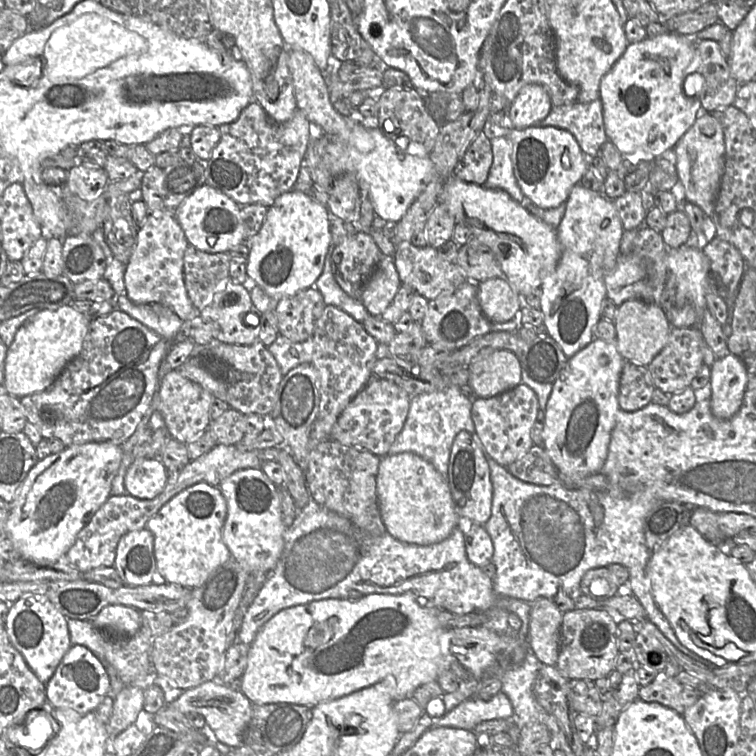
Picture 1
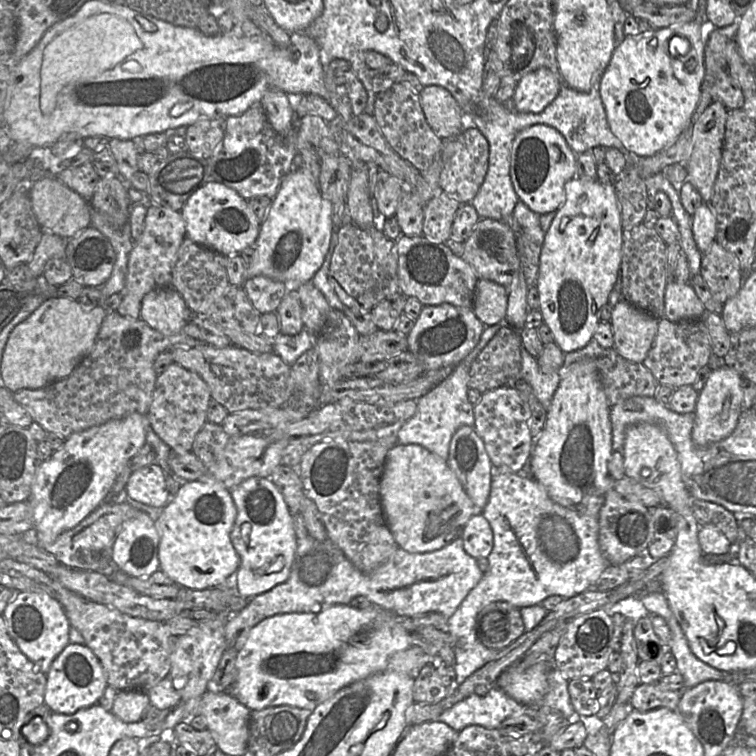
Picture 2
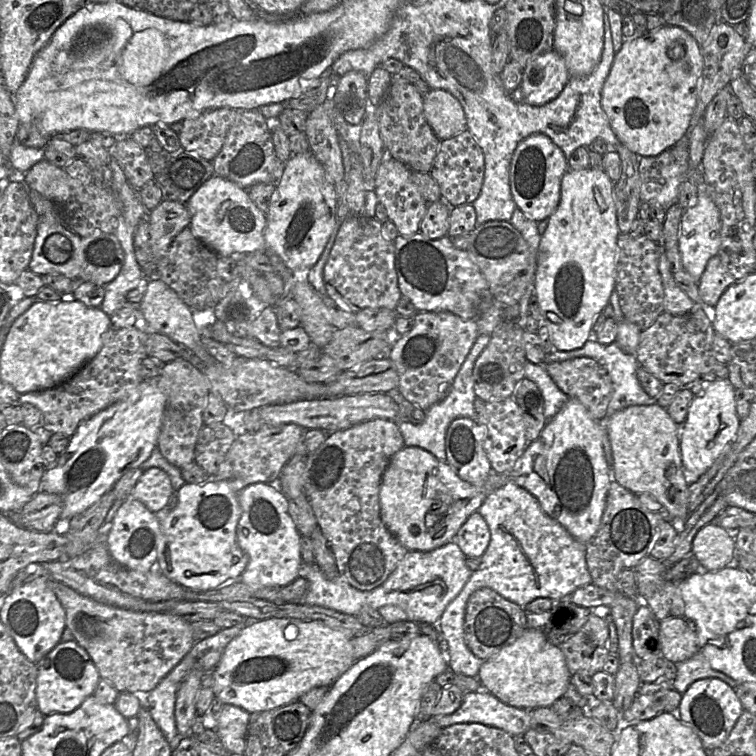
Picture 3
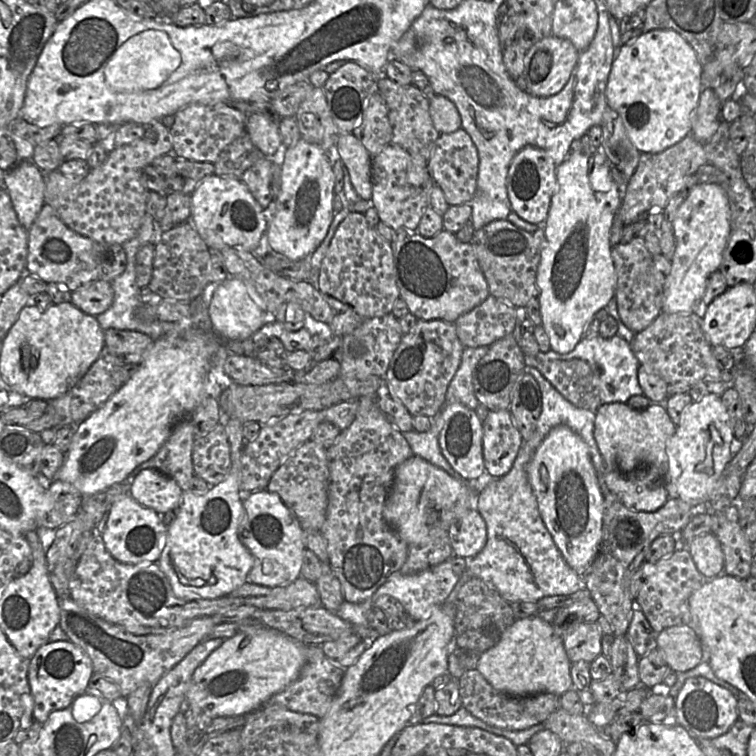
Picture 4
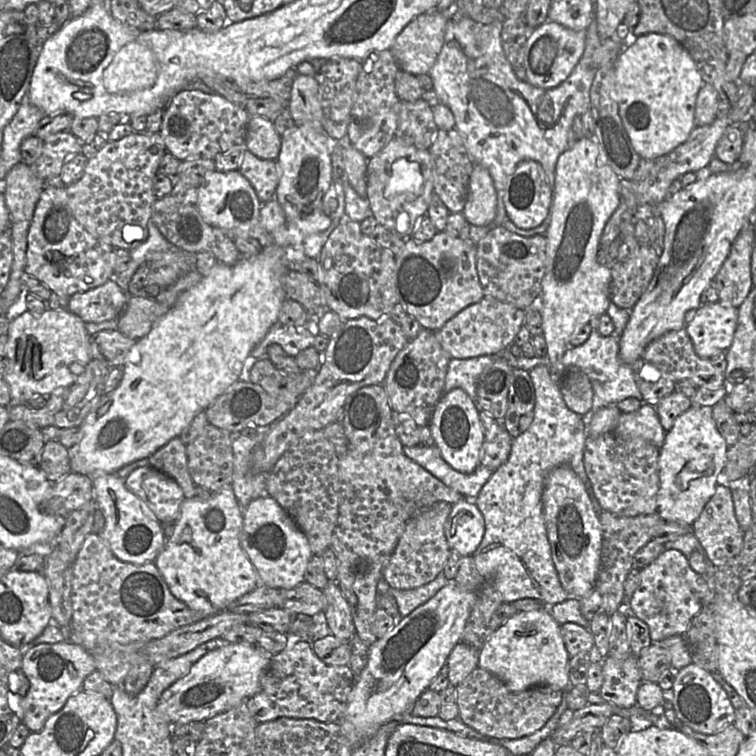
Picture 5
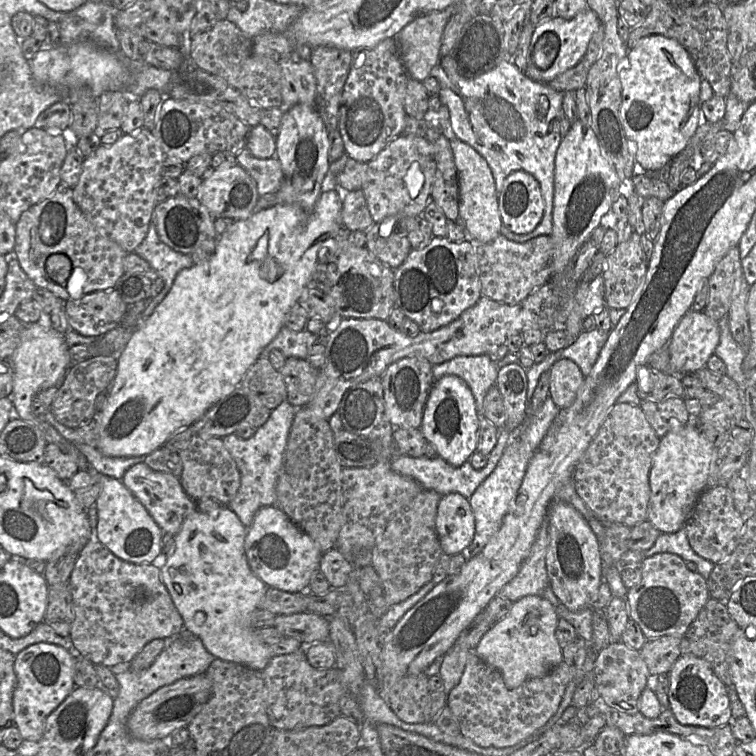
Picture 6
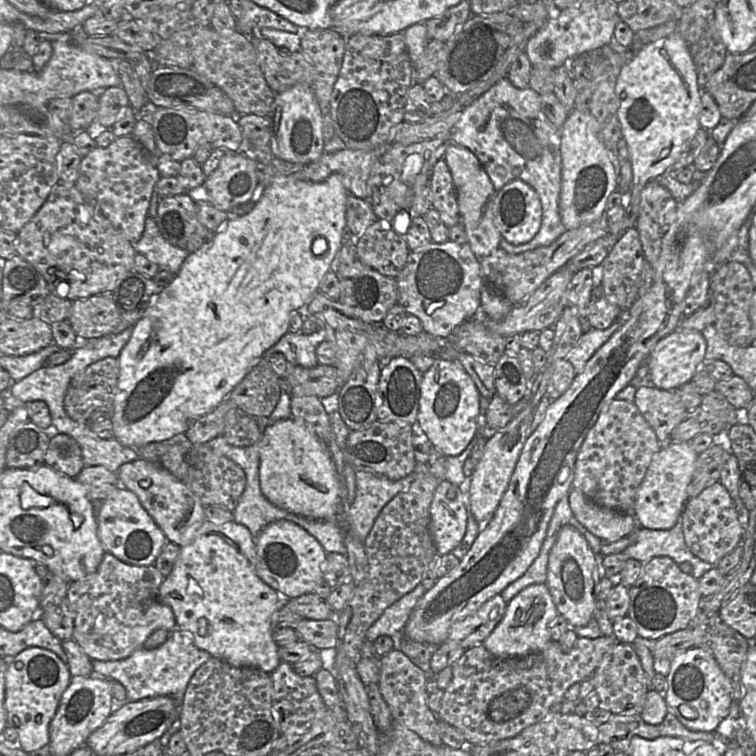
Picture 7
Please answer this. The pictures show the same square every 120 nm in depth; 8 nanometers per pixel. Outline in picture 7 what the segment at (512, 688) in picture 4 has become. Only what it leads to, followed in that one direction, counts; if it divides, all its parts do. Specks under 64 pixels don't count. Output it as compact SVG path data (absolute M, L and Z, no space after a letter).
M532 584L508 602L503 618L482 644L497 657L522 657L539 652L551 640L549 626L557 615L547 584Z

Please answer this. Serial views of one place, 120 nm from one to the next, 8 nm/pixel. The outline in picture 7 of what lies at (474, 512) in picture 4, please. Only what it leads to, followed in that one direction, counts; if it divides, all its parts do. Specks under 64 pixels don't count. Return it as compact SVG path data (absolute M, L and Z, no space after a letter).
M440 480L430 506L430 533L439 555L449 554L463 539L468 501L459 486Z

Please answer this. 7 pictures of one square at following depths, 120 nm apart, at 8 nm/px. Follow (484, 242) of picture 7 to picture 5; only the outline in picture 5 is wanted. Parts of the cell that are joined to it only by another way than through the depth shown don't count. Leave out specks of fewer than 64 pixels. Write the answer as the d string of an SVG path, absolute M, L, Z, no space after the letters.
M474 164L468 195L462 211L466 221L474 226L489 226L497 213L497 193L487 168Z

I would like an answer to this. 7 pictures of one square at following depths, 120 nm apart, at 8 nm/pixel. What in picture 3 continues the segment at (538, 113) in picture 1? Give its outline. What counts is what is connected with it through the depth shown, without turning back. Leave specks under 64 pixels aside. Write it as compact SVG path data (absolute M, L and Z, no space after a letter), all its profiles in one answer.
M555 50L531 58L522 73L523 102L542 106L555 99L570 78L563 57Z

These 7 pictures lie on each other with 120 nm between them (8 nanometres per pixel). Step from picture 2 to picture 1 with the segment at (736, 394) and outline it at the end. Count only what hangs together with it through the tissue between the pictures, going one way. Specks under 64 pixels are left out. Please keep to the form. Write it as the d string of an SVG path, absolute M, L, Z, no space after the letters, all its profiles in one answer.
M734 354L716 358L711 365L709 381L713 415L729 419L741 408L747 386L747 367Z

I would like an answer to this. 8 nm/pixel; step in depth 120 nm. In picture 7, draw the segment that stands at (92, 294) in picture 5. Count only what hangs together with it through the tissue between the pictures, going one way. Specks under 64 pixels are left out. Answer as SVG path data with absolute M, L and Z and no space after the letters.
M96 294L72 301L68 318L80 339L92 339L110 334L121 317L112 294Z

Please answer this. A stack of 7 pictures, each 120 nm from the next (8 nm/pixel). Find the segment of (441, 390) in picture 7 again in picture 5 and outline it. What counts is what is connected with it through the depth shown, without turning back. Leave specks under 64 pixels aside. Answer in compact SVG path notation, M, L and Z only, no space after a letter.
M461 388L444 393L438 401L428 424L434 444L442 458L453 469L462 473L472 473L480 465L480 455L484 440L483 426L478 406Z

